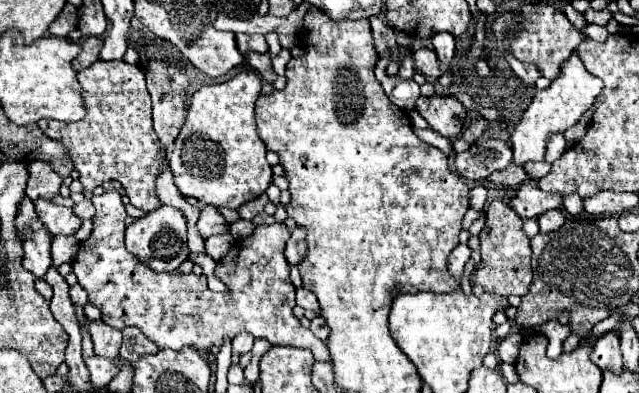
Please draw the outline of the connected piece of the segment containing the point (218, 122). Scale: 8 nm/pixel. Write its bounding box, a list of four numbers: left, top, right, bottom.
[167,72,271,210]

